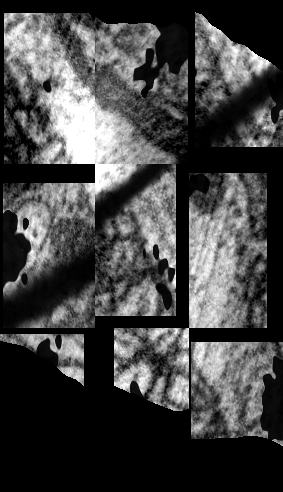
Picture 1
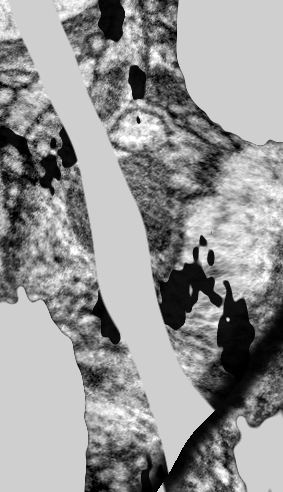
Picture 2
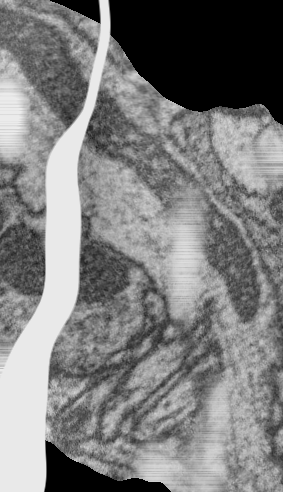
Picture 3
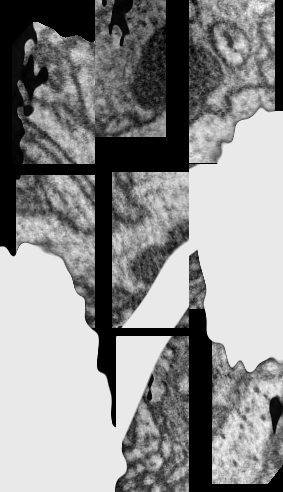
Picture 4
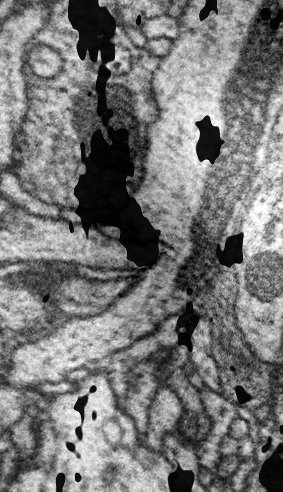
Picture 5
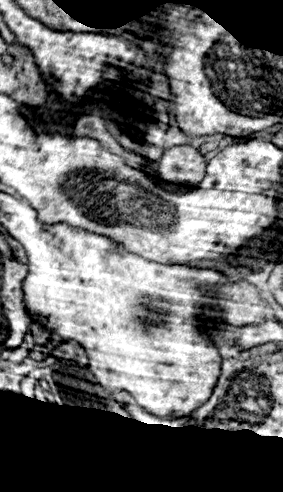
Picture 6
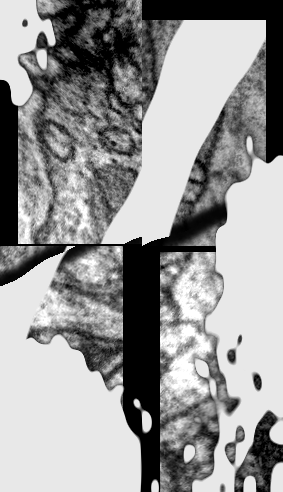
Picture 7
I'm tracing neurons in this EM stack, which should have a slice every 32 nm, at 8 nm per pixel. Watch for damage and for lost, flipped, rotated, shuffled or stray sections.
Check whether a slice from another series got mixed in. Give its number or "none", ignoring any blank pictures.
6

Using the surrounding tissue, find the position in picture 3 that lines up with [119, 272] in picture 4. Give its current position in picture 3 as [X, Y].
[252, 332]

